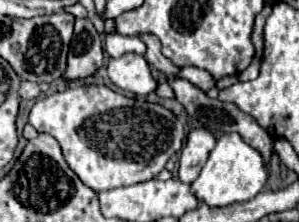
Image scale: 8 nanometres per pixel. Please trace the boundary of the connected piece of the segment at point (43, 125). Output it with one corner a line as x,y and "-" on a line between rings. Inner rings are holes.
94,84
70,88
70,90
56,92
52,96
38,100
34,104
34,108
30,110
30,124
38,132
46,132
60,142
62,154
64,154
68,166
76,172
76,176
88,188
92,188
96,192
112,190
112,188
120,188
120,186
132,186
132,184
156,178
164,170
166,162
176,152
182,150
184,138
186,138
184,126
164,106
126,98
106,86
94,86

